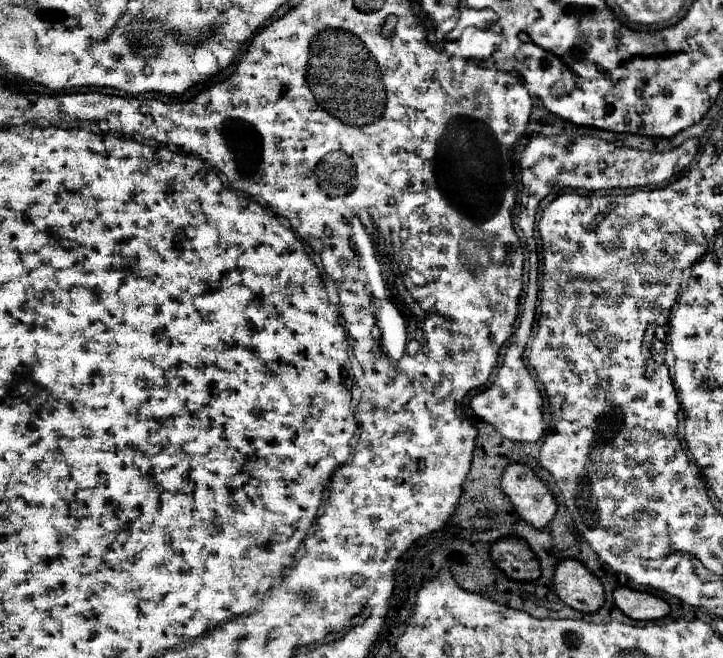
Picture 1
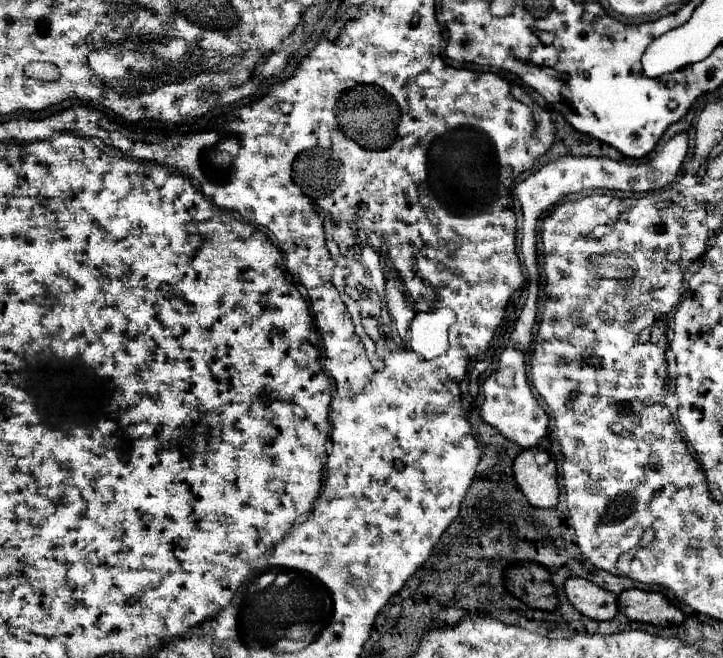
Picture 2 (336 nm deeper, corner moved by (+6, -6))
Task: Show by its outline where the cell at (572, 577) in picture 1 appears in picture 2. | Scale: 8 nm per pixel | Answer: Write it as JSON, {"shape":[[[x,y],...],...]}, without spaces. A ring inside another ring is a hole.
{"shape":[[[568,578],[564,584],[564,594],[580,614],[592,620],[612,620],[618,612],[616,594],[602,590],[590,580]]]}

